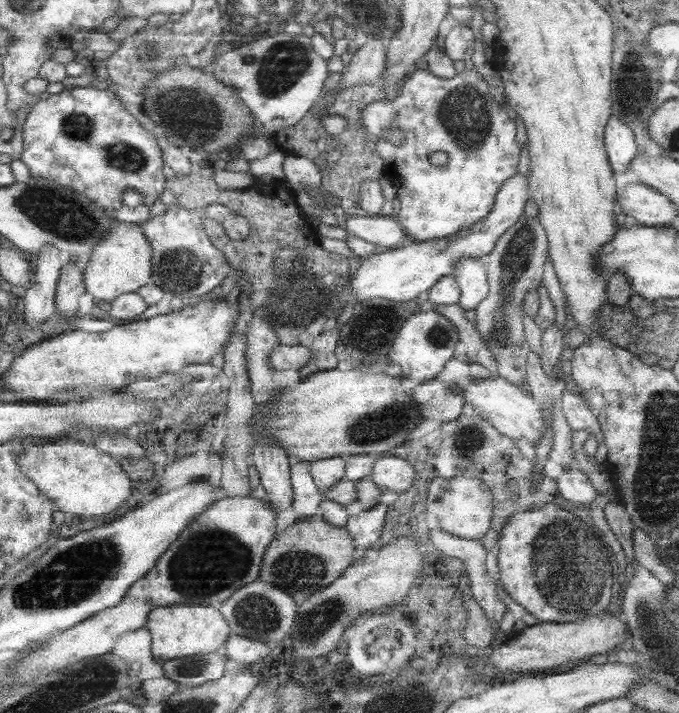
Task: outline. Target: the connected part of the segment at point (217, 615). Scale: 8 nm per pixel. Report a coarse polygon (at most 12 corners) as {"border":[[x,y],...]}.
{"border":[[218,605],[157,608],[159,662],[222,651],[233,635]]}

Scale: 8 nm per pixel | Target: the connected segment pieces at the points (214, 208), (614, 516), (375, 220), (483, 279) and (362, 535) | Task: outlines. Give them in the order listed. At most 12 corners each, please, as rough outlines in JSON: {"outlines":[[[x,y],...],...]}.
{"outlines":[[[177,204],[143,224],[152,282],[194,296],[237,273],[204,220],[232,241],[253,225],[224,204]],[[611,500],[603,511],[628,561],[634,561],[634,524],[624,504]],[[352,215],[346,230],[384,250],[414,243],[396,216]],[[482,259],[454,265],[460,307],[476,309],[489,291]],[[392,506],[352,515],[346,528],[358,552],[382,538]]]}

